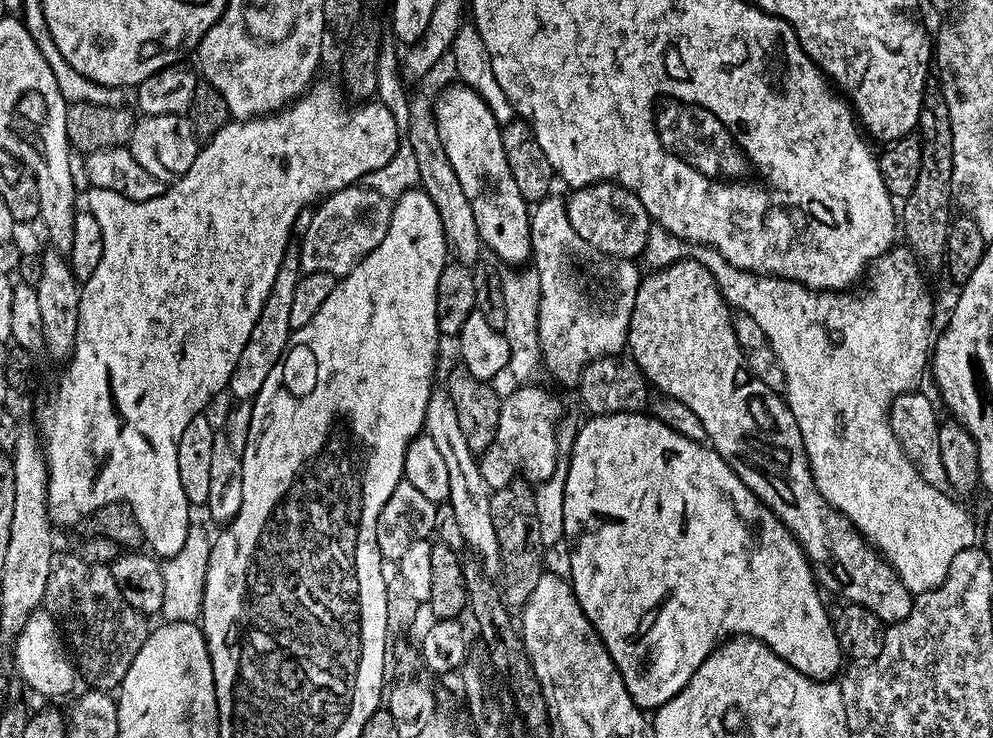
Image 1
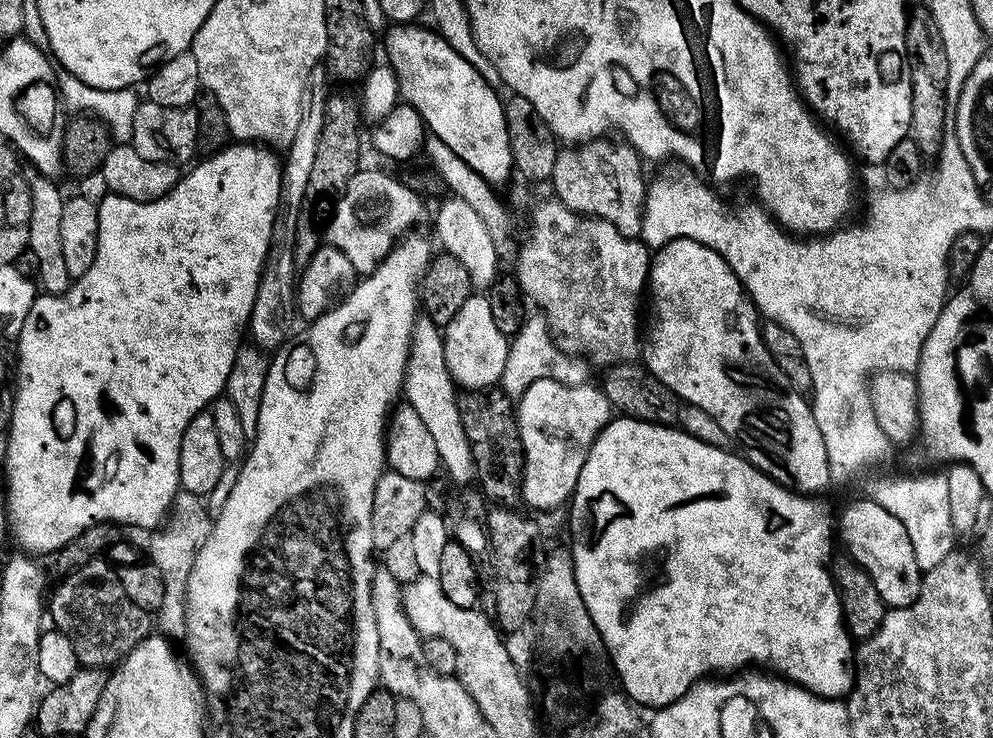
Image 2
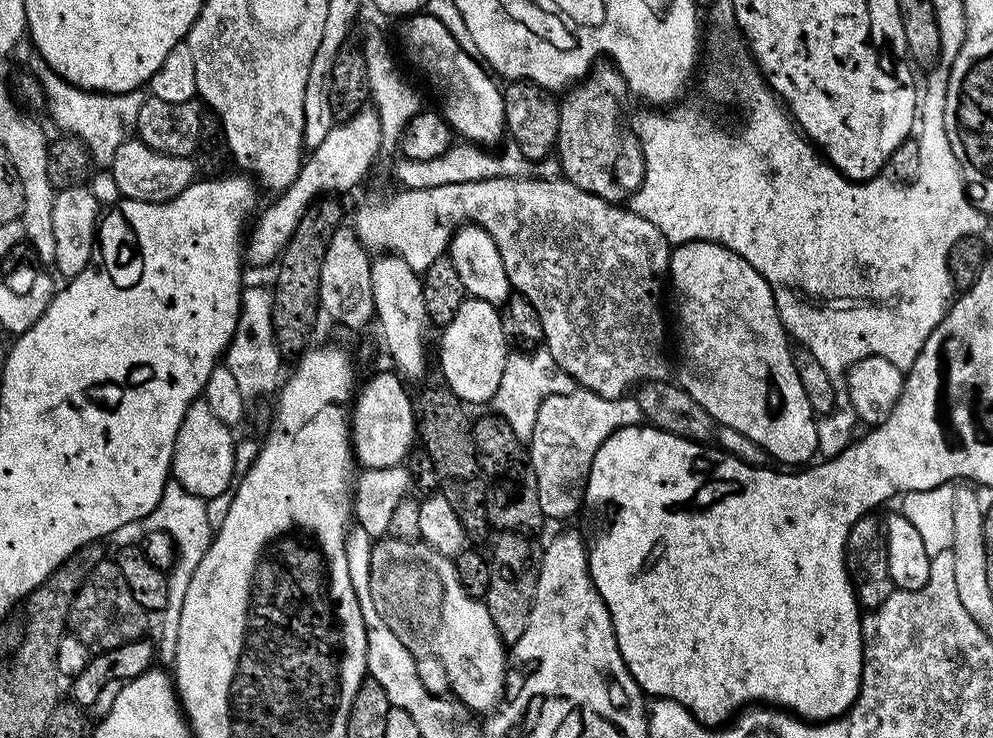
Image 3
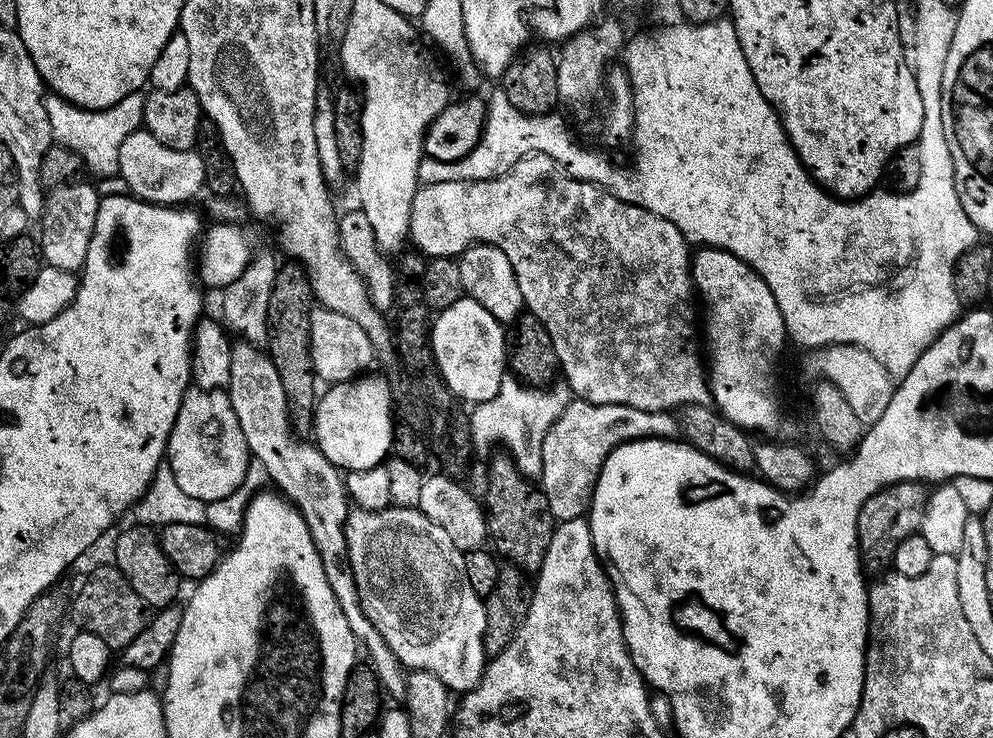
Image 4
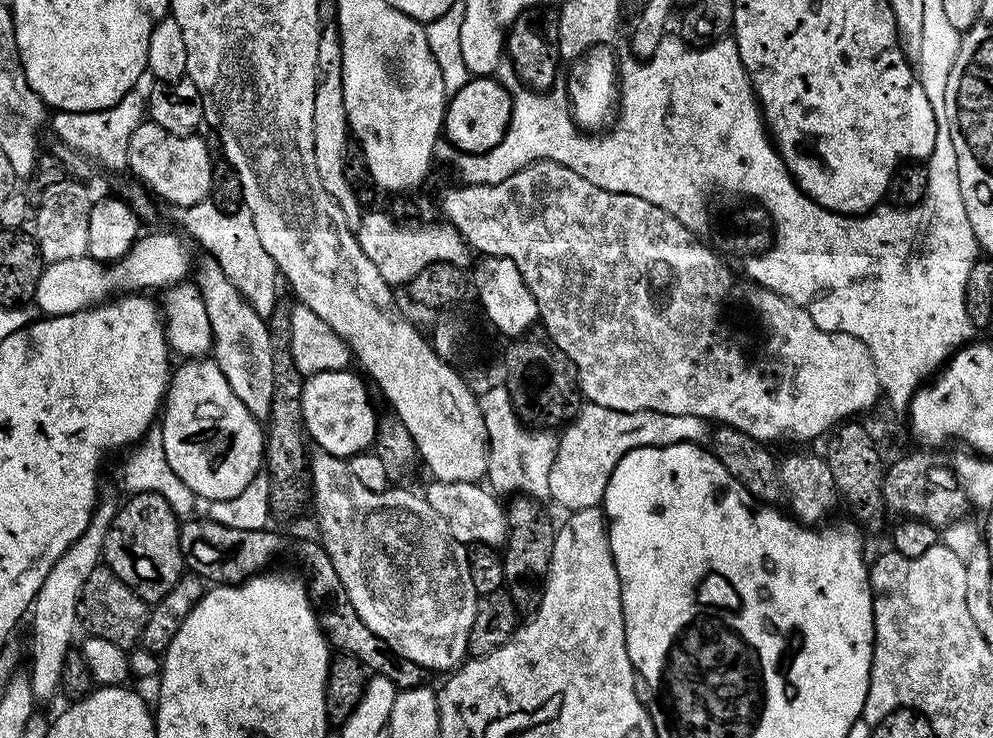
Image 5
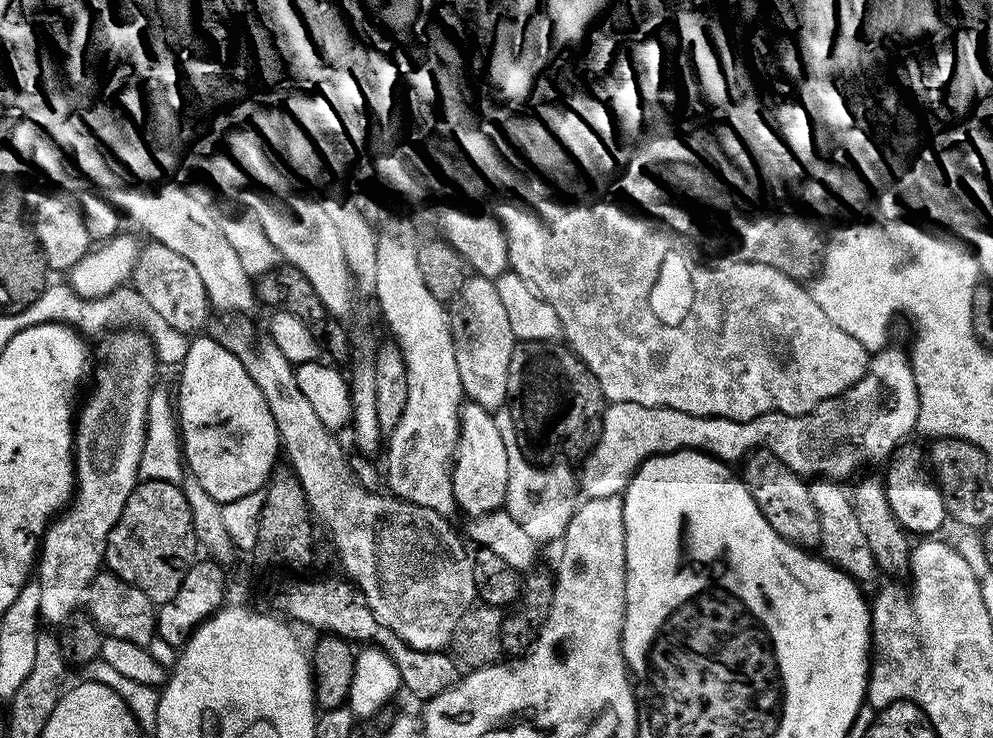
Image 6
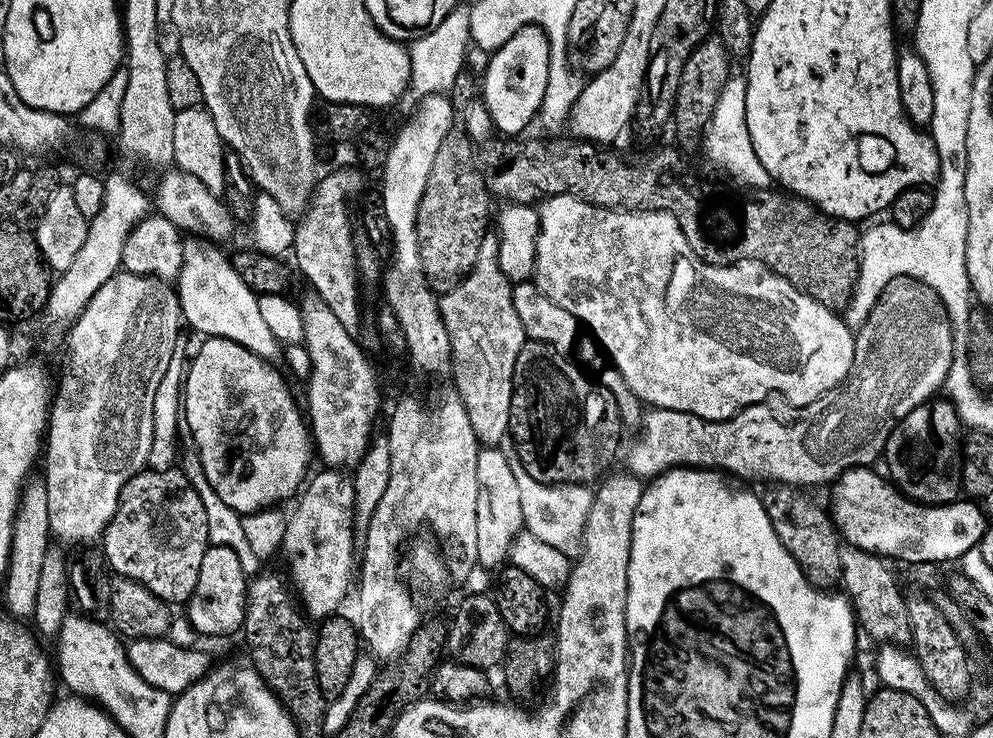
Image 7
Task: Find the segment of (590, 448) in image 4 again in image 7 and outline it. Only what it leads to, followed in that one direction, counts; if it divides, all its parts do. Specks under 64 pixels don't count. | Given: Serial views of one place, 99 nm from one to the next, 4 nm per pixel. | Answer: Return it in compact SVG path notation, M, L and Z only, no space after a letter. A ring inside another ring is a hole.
M909 276L894 278L882 290L874 310L870 310L863 324L855 329L854 362L848 377L837 388L822 394L822 398L805 408L795 408L784 396L773 394L728 420L703 420L678 410L652 408L642 416L644 433L628 448L627 471L641 478L655 478L669 468L687 466L723 470L733 477L745 476L748 480L772 480L768 482L793 486L827 485L848 468L871 465L871 460L883 453L884 443L897 422L941 391L954 355L952 328L953 321L948 319L948 311L934 289Z

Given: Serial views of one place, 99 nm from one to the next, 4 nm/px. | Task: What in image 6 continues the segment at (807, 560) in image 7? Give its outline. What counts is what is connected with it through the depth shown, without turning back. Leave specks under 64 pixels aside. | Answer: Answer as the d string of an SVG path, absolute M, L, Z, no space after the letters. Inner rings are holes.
M757 448L747 453L742 467L742 482L748 487L748 498L755 502L758 510L762 510L764 523L789 545L805 550L815 549L820 542L820 523L805 477L790 470L790 466L786 466L786 462L779 460L768 448Z

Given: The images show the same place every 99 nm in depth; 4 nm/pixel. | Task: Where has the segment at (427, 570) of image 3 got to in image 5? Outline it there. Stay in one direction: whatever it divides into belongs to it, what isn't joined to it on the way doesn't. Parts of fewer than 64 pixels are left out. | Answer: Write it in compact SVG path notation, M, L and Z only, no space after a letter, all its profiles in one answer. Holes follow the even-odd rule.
M316 450L311 453L306 472L310 477L310 500L316 503L316 524L320 527L319 543L324 545L330 562L334 562L334 570L346 590L346 598L350 598L350 606L354 606L358 618L362 618L362 622L366 622L366 626L370 626L370 630L378 634L378 638L382 638L382 642L394 646L394 650L398 650L402 658L410 658L410 662L418 662L425 670L432 671L433 668L436 672L448 674L459 668L469 655L470 626L474 626L478 603L478 594L474 590L473 580L470 579L470 552L466 545L458 542L454 534L450 534L450 526L446 526L438 510L434 510L434 506L430 506L428 499L421 493L419 496L416 492L407 492L406 489L395 488L395 486L389 486L383 492L366 490L366 486L362 486L362 482L358 482L358 478L350 474L347 459L340 459L334 454Z

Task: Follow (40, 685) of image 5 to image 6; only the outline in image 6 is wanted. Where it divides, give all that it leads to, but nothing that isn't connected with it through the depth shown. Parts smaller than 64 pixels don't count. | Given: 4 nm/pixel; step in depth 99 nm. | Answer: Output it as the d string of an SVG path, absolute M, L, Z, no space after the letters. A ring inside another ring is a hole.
M128 330L109 331L100 341L100 365L97 368L95 365L94 368L96 389L89 394L88 401L81 408L79 405L78 415L74 420L74 495L70 506L65 507L49 524L38 549L38 579L42 596L40 618L45 625L63 625L77 611L76 603L85 599L90 582L104 564L104 551L110 530L114 530L130 494L137 486L140 474L148 403L157 383L158 361L155 348L147 336L133 334Z

